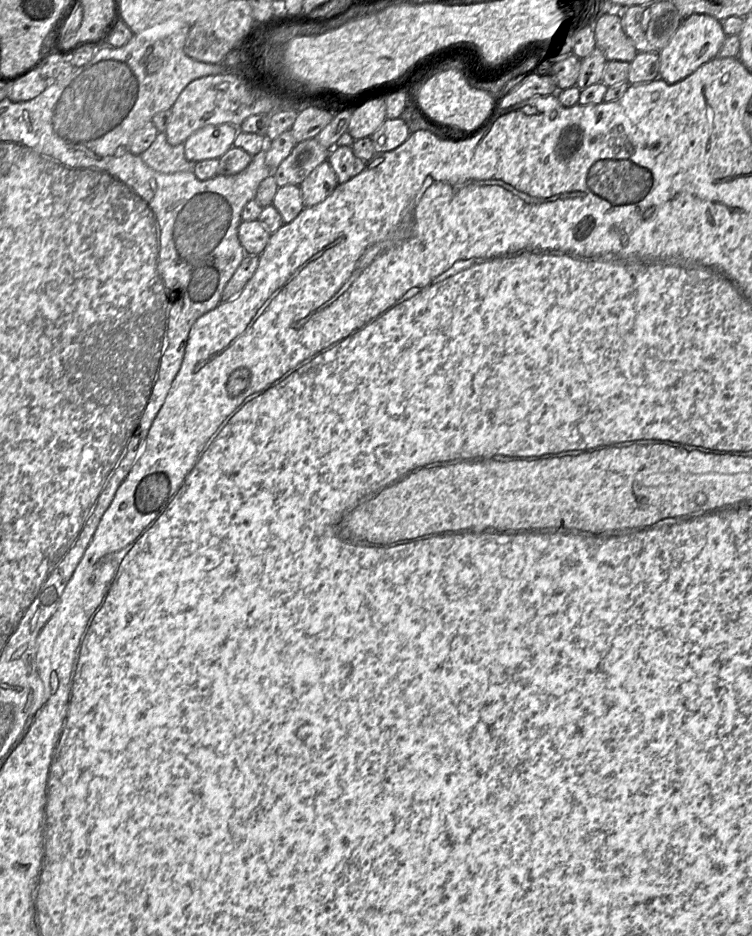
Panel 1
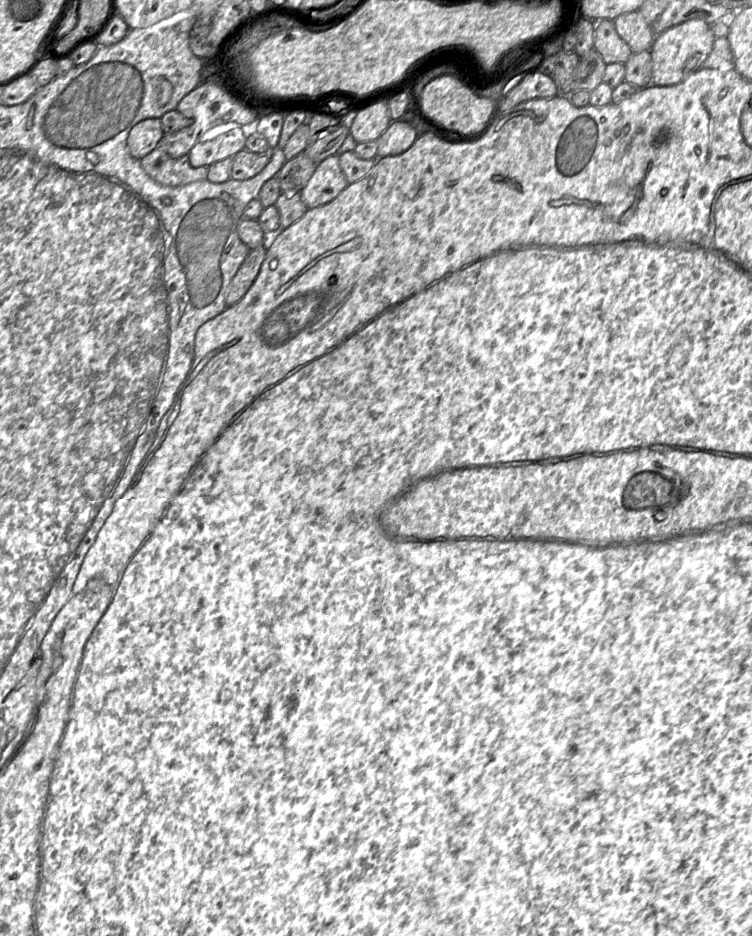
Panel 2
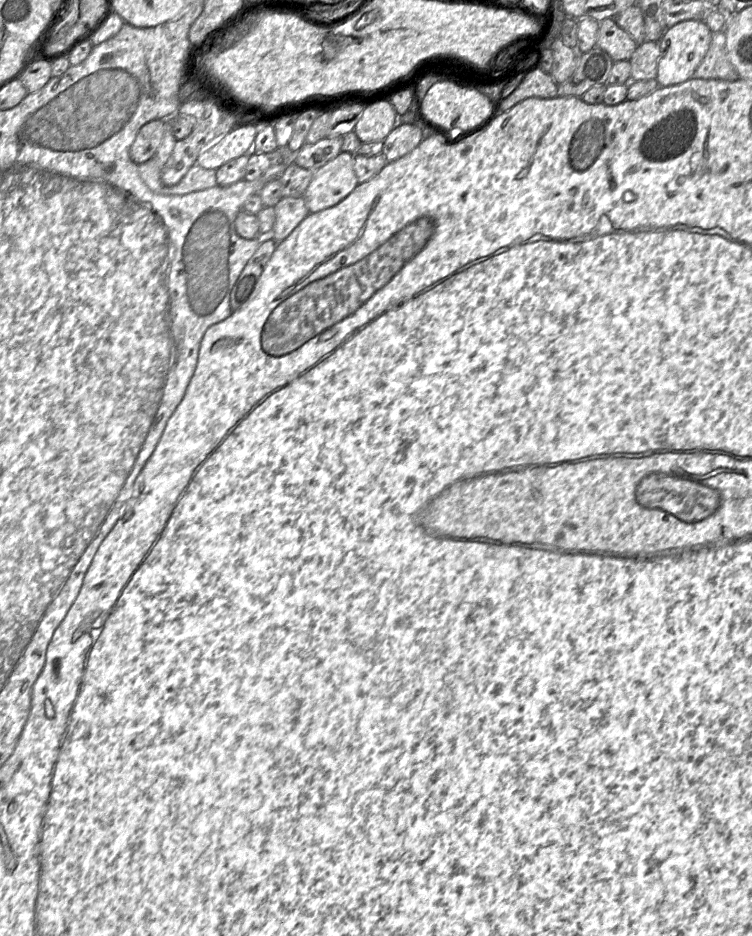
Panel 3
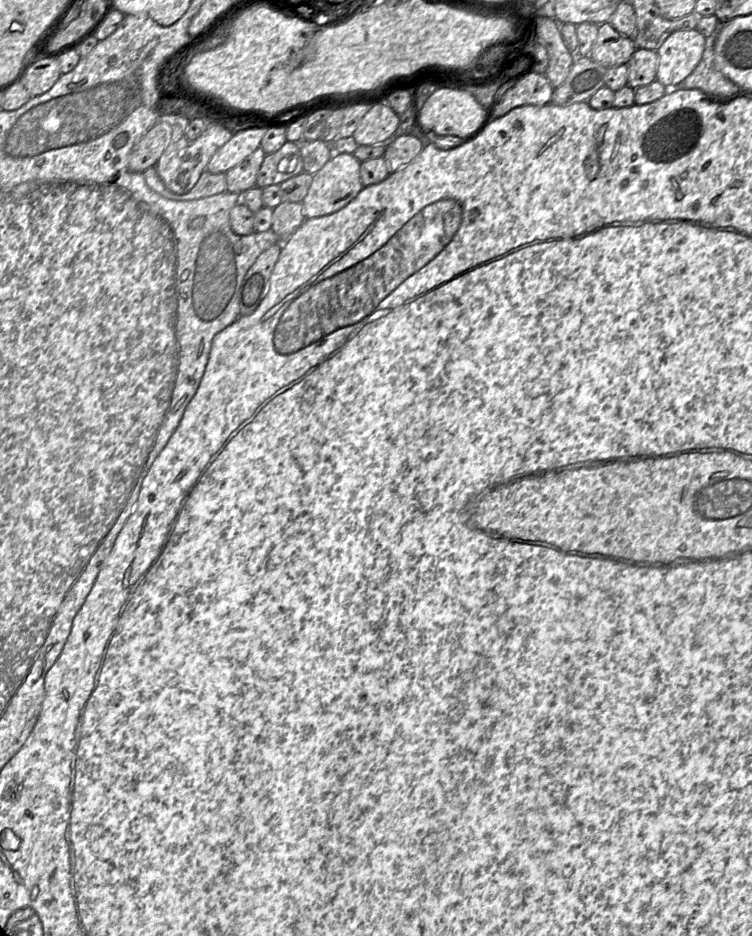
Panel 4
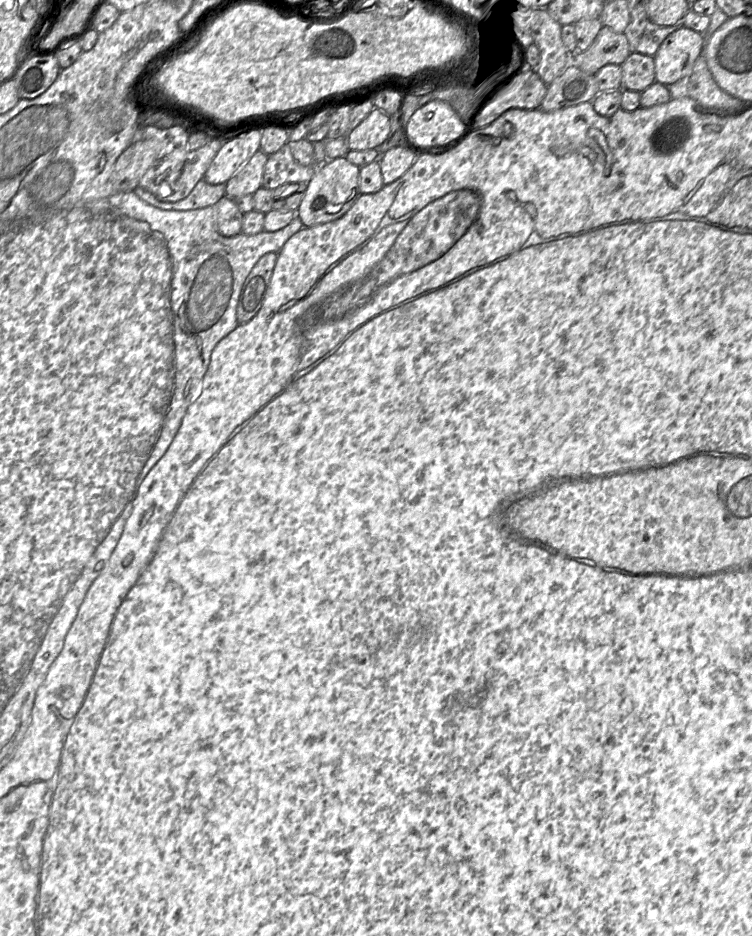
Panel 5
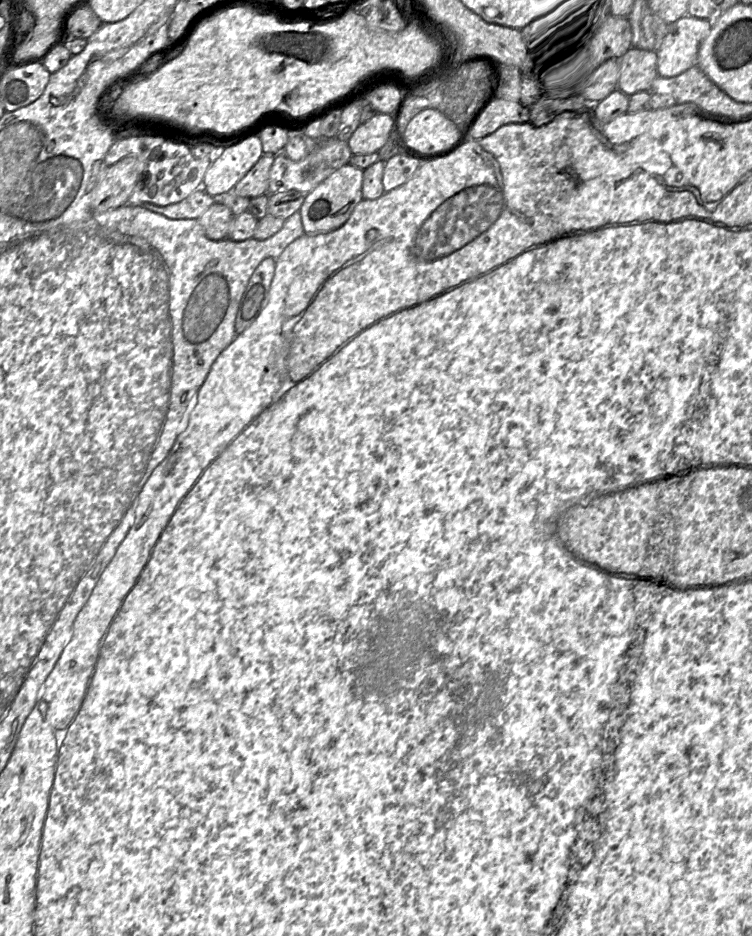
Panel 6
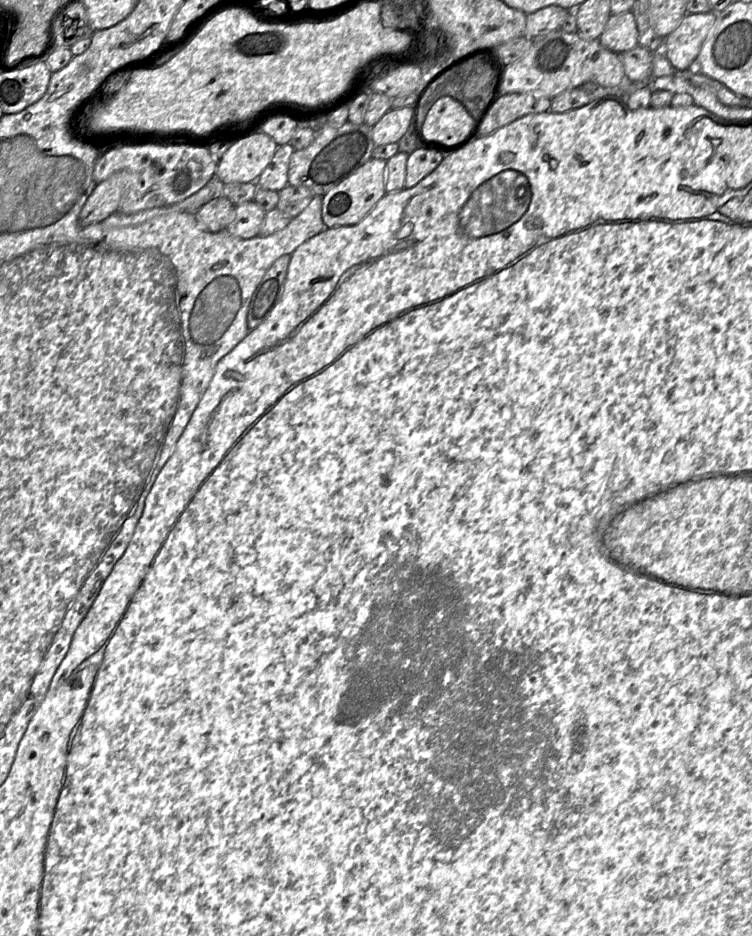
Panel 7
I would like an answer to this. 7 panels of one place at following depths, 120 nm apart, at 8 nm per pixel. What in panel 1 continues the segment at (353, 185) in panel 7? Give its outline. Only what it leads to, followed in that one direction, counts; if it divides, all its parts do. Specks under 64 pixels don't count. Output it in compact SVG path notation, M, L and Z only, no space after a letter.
M328 161L316 167L301 183L300 190L305 207L312 207L329 197L339 181Z

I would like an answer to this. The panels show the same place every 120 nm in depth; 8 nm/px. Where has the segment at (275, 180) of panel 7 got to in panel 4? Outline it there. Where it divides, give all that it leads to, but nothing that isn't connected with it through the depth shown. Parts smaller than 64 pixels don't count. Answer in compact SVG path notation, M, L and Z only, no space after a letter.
M259 147L241 163L229 169L226 173L227 191L242 193L256 186L257 176L266 156Z

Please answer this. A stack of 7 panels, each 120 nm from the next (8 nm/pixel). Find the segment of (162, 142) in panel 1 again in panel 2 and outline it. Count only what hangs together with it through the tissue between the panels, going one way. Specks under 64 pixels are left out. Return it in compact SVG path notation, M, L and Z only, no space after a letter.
M158 147L143 157L140 164L153 180L170 187L206 180L208 175L208 166L192 167L188 154L172 158Z

